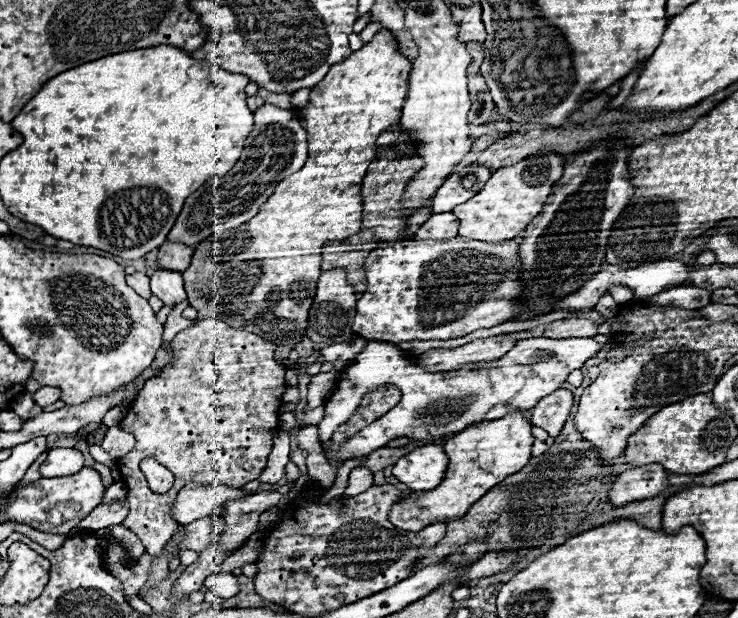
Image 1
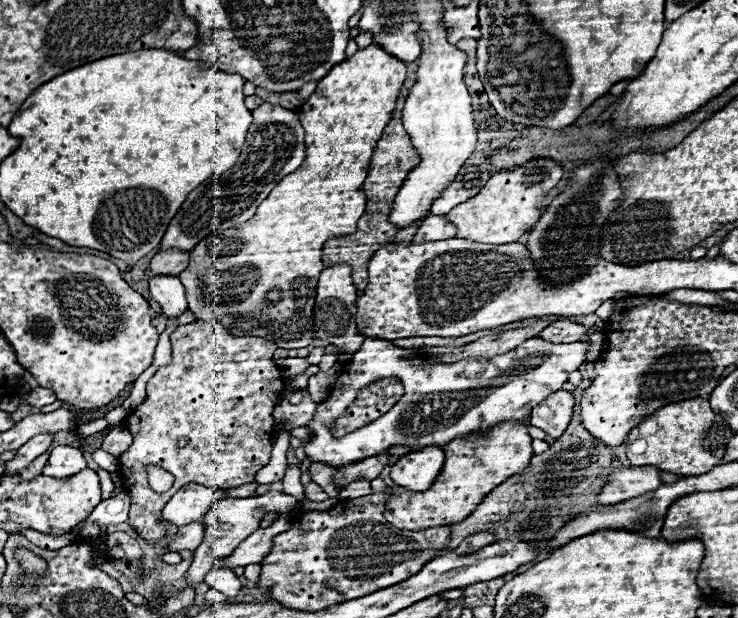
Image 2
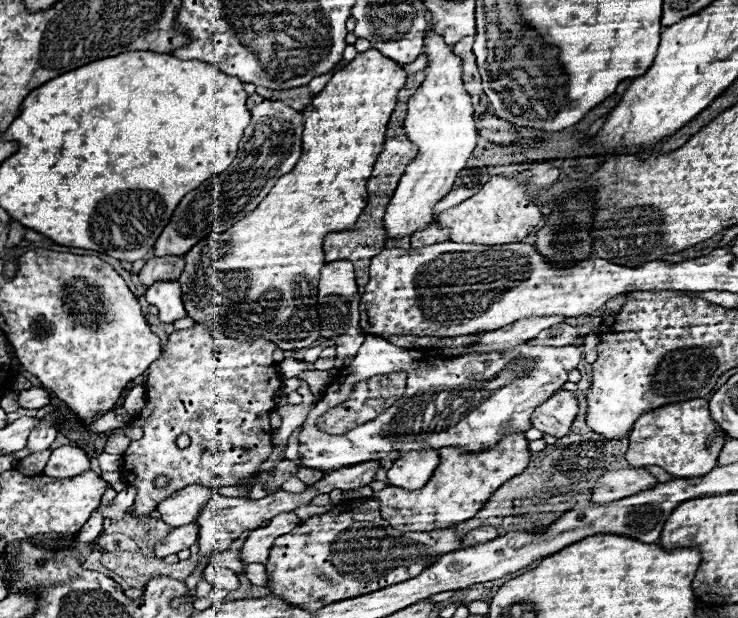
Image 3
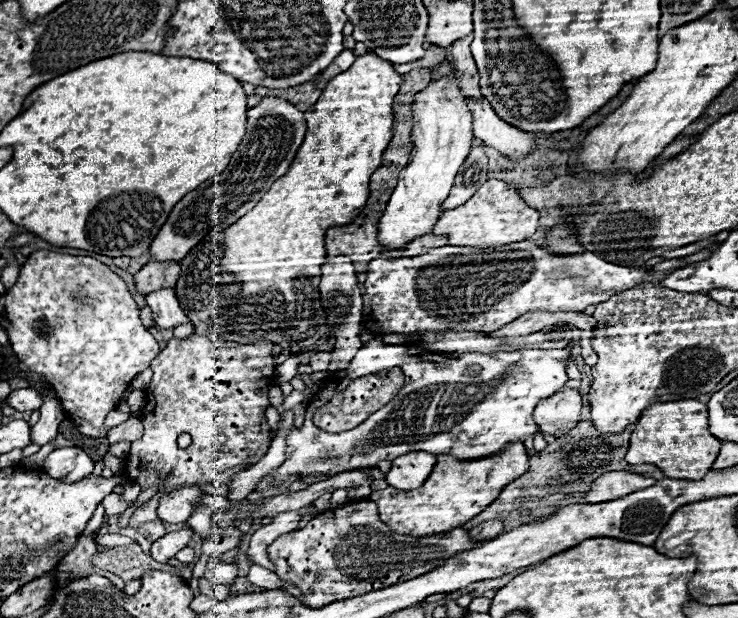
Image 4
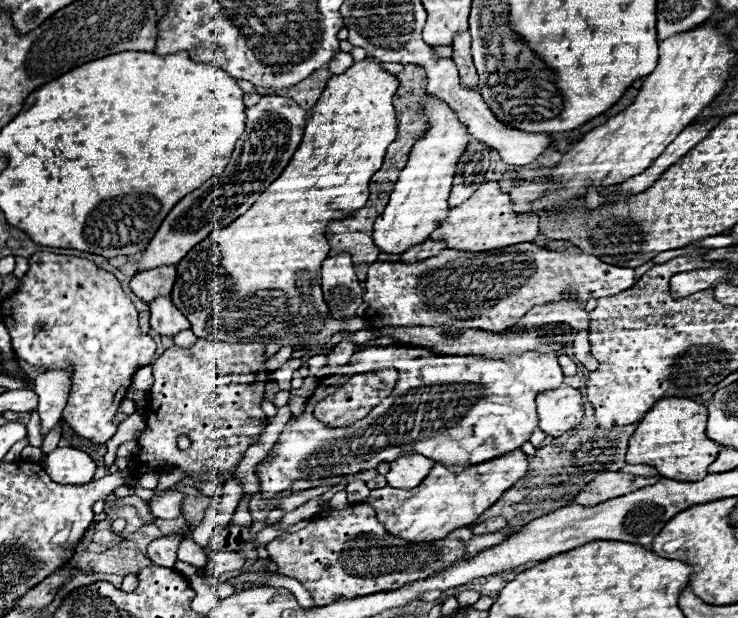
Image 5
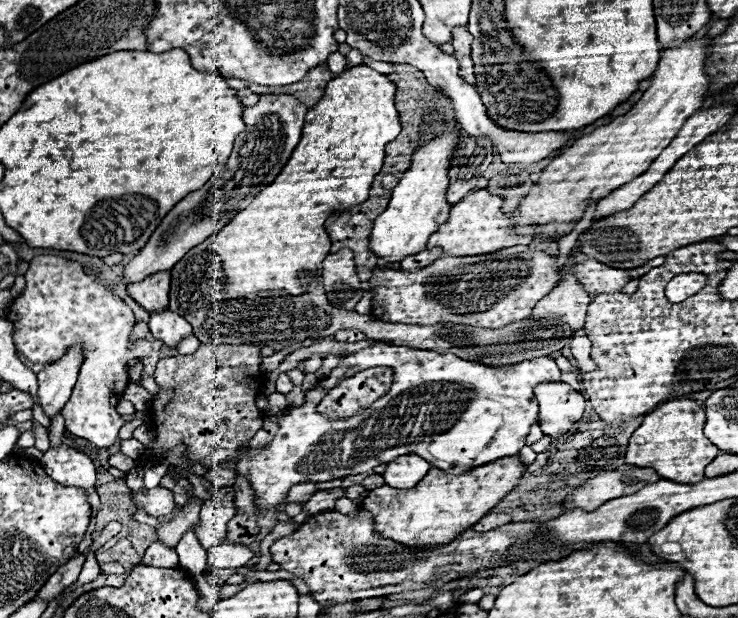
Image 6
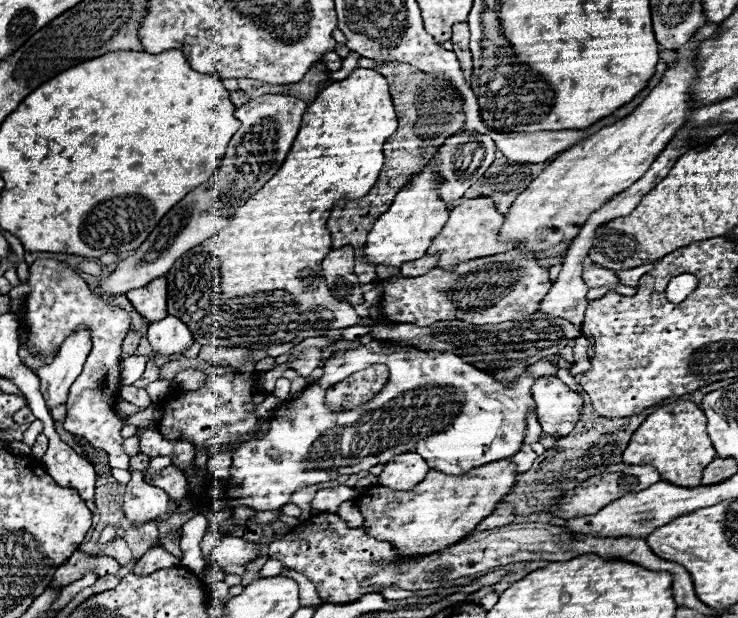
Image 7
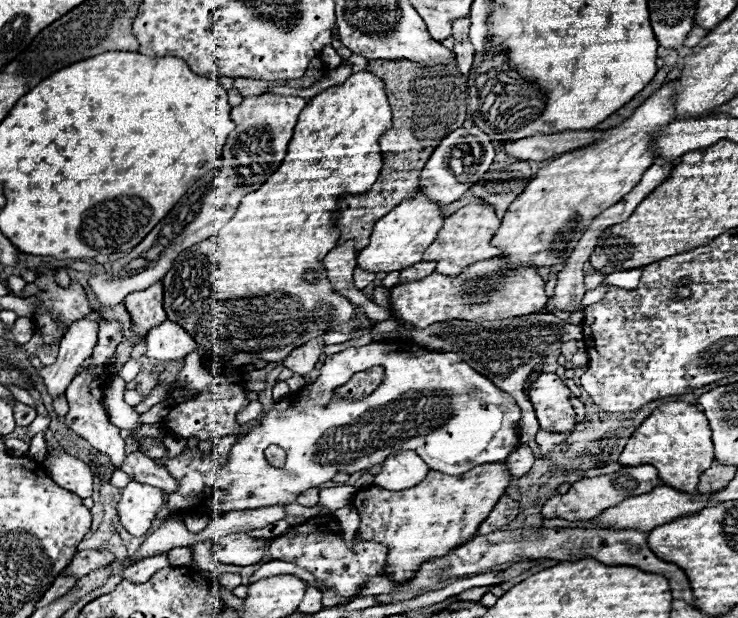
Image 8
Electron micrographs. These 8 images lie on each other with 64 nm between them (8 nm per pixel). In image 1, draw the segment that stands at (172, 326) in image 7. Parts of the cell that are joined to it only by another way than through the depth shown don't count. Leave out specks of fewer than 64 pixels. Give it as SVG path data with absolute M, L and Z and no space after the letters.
M156 270L150 276L150 286L152 286L152 294L156 294L166 306L176 306L186 298L180 272Z

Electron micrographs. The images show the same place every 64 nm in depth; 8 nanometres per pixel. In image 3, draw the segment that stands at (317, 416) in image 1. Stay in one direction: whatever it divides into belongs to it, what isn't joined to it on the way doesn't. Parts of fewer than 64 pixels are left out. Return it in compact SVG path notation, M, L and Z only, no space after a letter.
M306 384L300 386L298 392L304 396L302 404L298 404L298 406L284 404L284 406L276 408L276 414L280 414L280 418L282 418L282 426L274 432L274 440L272 440L272 442L274 442L274 452L272 452L272 458L270 458L268 464L264 464L264 466L260 468L260 472L274 468L274 466L282 460L280 448L288 442L288 436L290 436L296 428L300 428L300 426L304 424L304 420L306 420L306 416L308 416L308 410L312 410L312 406L316 404L316 396L308 390Z

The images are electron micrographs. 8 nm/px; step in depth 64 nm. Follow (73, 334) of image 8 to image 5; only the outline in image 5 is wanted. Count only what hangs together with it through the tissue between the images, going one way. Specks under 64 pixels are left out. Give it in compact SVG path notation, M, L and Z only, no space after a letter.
M48 370L34 380L34 390L40 396L38 414L42 436L46 436L62 420L64 402L68 398L68 386L70 386L68 370Z

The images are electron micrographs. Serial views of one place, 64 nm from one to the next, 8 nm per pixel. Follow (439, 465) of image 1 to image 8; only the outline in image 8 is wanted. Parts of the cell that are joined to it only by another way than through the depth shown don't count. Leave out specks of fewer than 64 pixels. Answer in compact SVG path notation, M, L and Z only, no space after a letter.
M396 452L386 458L386 462L382 464L382 472L374 476L374 484L386 490L406 490L420 484L420 480L426 478L428 470L430 468L416 452Z

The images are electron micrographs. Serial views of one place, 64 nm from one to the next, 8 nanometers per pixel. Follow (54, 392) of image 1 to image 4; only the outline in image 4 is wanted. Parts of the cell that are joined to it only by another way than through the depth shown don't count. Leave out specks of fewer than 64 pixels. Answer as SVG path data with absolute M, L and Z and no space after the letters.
M20 388L20 390L14 390L10 392L8 396L8 404L14 406L16 410L20 412L26 412L26 410L40 410L42 406L42 394L34 388Z

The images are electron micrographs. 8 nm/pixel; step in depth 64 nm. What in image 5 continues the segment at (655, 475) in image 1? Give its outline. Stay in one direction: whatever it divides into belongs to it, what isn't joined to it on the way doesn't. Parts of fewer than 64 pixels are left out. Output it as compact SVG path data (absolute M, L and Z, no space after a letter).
M608 472L608 474L598 474L590 484L586 484L584 490L578 492L578 496L572 500L572 504L580 506L596 506L604 500L624 496L628 492L640 490L648 484L656 484L658 478L644 478L644 476L634 476L634 474L624 474L624 472Z

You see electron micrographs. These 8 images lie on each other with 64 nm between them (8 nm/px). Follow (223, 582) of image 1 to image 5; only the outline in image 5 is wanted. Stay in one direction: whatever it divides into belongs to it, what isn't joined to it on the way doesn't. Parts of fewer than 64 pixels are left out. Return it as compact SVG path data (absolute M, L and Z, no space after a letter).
M216 550L208 556L208 564L206 564L206 574L208 576L222 576L224 572L234 572L240 570L244 564L246 556L238 554L238 552L226 552L226 550Z

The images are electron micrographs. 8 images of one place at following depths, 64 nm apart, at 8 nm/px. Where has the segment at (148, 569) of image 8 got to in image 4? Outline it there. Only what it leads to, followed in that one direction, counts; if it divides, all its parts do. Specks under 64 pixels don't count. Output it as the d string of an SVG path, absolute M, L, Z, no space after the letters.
M182 528L182 530L170 532L170 534L162 536L160 540L156 540L150 546L150 554L158 562L168 562L168 558L176 556L178 550L182 550L182 548L186 548L190 544L192 536L194 536L194 530L192 528Z

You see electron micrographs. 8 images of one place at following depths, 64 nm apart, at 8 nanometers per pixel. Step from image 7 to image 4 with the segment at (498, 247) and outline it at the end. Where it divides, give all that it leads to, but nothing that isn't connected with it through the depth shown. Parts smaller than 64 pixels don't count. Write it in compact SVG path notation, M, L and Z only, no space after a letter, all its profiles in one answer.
M488 180L480 190L462 206L444 210L434 226L434 234L448 234L450 244L456 246L478 246L478 248L496 248L504 244L514 244L530 238L538 230L540 212L530 208L520 198L520 192L510 188L502 180Z

